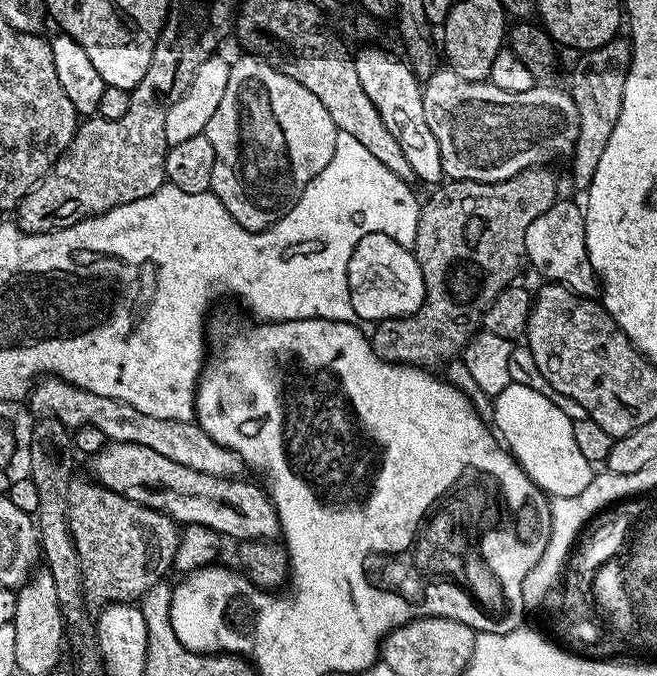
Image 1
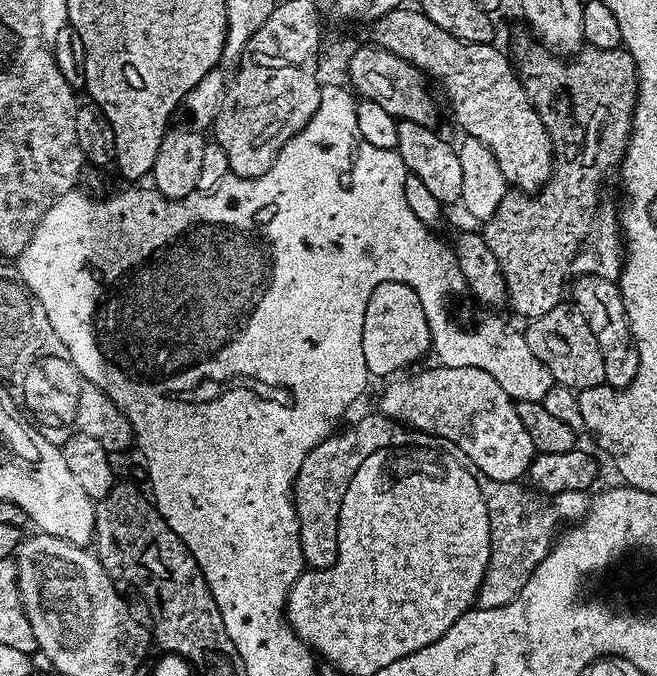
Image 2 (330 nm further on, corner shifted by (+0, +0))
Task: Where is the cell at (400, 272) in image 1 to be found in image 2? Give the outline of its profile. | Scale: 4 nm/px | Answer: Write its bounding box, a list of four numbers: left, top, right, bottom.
[362,282,432,377]

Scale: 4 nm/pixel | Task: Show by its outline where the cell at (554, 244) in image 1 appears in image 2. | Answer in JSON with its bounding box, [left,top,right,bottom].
[570,276,640,388]

